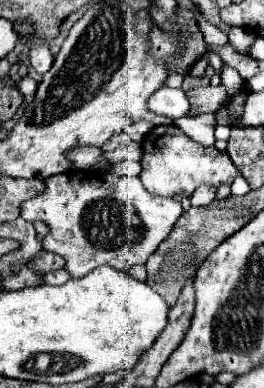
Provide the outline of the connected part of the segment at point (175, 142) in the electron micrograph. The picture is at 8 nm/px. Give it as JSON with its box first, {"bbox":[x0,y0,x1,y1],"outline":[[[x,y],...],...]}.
{"bbox":[140,124,238,198],"outline":[[[174,124],[152,128],[146,134],[142,148],[144,156],[142,156],[140,180],[144,188],[154,196],[164,196],[164,198],[172,198],[178,194],[190,196],[202,184],[218,188],[220,184],[232,184],[232,180],[238,176],[238,170],[234,168],[228,152],[220,152],[216,146],[202,146],[190,140]]]}

